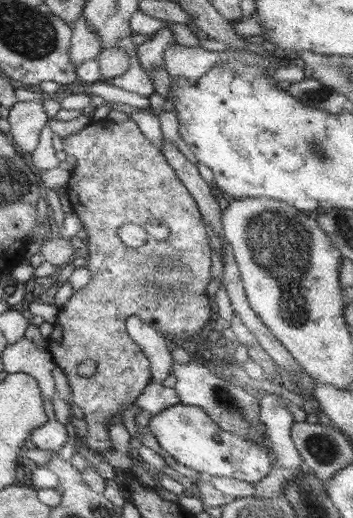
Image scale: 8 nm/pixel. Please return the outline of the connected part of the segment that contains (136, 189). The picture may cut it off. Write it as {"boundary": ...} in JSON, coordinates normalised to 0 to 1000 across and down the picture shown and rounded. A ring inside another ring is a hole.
{"boundary":[[[283,230],[275,236],[258,234],[241,247],[235,247],[224,257],[193,261],[193,264],[178,264],[178,292],[190,299],[204,299],[215,305],[215,315],[210,330],[201,332],[198,346],[187,355],[187,369],[201,392],[207,409],[227,419],[232,434],[238,434],[238,446],[249,450],[249,481],[252,496],[241,512],[249,523],[258,527],[255,544],[224,560],[212,560],[198,571],[195,579],[167,595],[167,602],[153,606],[150,625],[153,639],[139,651],[142,668],[139,678],[159,699],[159,705],[176,712],[181,722],[187,722],[195,743],[204,751],[204,774],[232,790],[238,797],[238,813],[249,822],[249,834],[244,836],[244,851],[249,861],[272,871],[300,876],[300,867],[320,869],[317,853],[312,853],[312,844],[306,844],[306,813],[317,813],[329,801],[340,799],[340,793],[351,790],[351,782],[374,782],[391,766],[411,755],[411,749],[422,745],[428,732],[428,708],[422,695],[414,685],[397,676],[397,670],[374,658],[363,649],[357,637],[357,620],[363,612],[391,612],[399,620],[408,620],[416,627],[425,627],[442,641],[450,641],[473,658],[473,664],[527,664],[530,660],[547,658],[584,629],[584,624],[595,618],[601,610],[601,597],[595,597],[595,579],[589,569],[584,569],[584,550],[595,546],[595,515],[601,515],[601,504],[595,504],[595,469],[601,463],[592,459],[592,446],[584,446],[584,434],[578,419],[569,415],[569,403],[558,396],[558,388],[547,382],[547,375],[524,361],[516,347],[501,340],[501,332],[493,330],[490,320],[479,315],[479,309],[467,305],[465,292],[459,288],[431,280],[419,266],[405,261],[391,247],[391,239],[374,232],[351,236],[317,236],[309,230]],[[431,415],[453,427],[465,427],[482,442],[482,456],[470,465],[442,465],[442,461],[422,461],[408,475],[394,479],[371,479],[357,475],[340,458],[334,456],[334,442],[346,438],[354,431],[382,431],[397,434],[397,431],[414,431],[431,423]],[[244,695],[261,695],[272,699],[272,720],[261,728],[227,728],[218,722],[218,708]]]}

